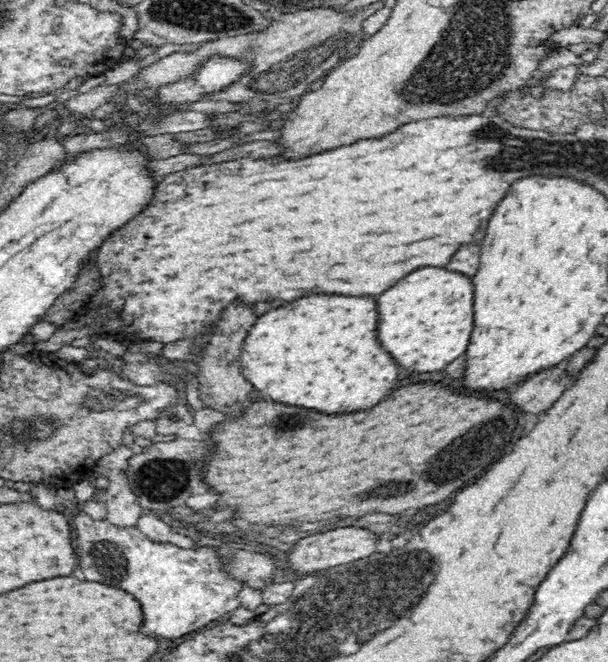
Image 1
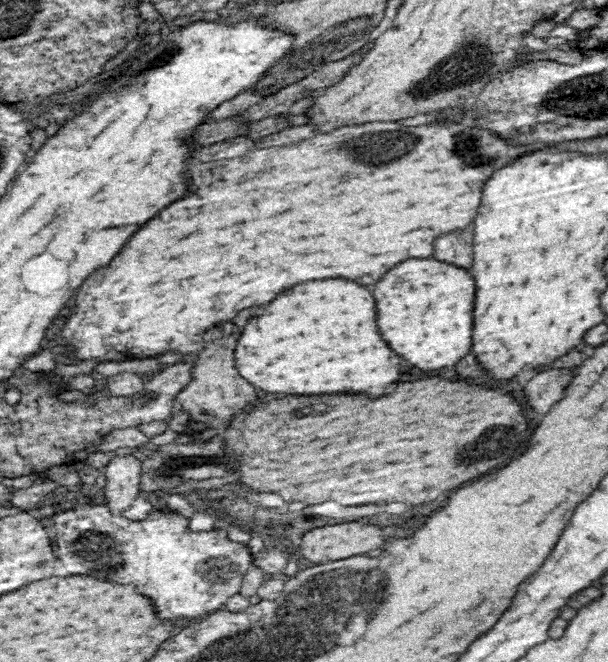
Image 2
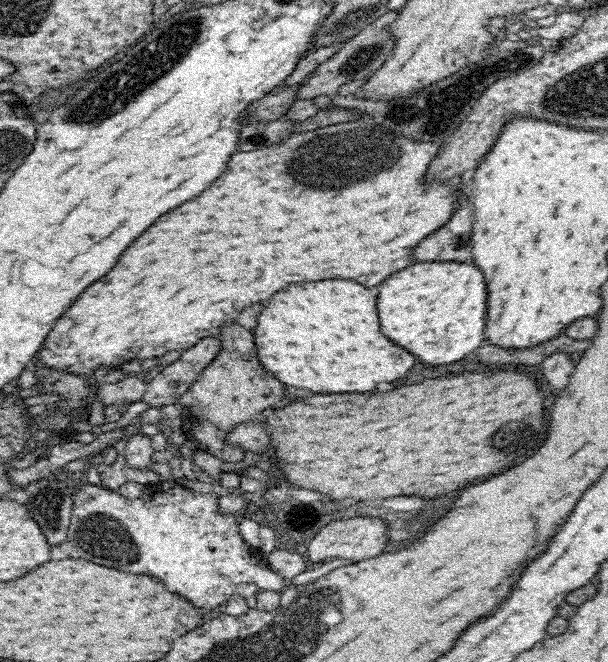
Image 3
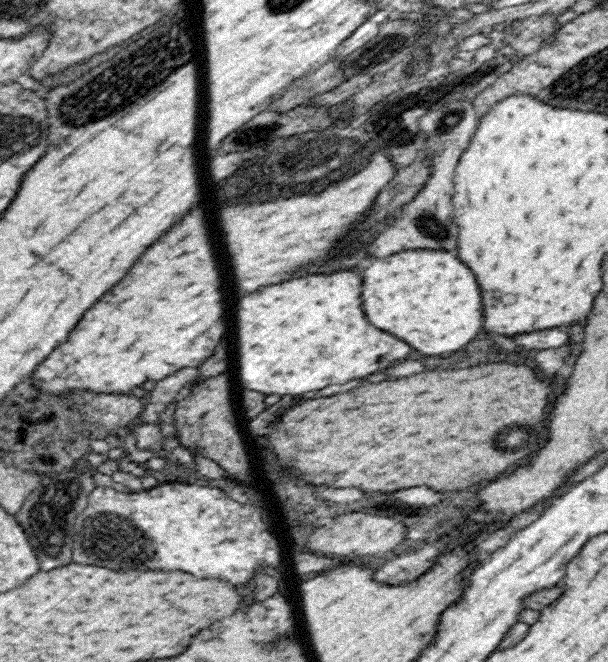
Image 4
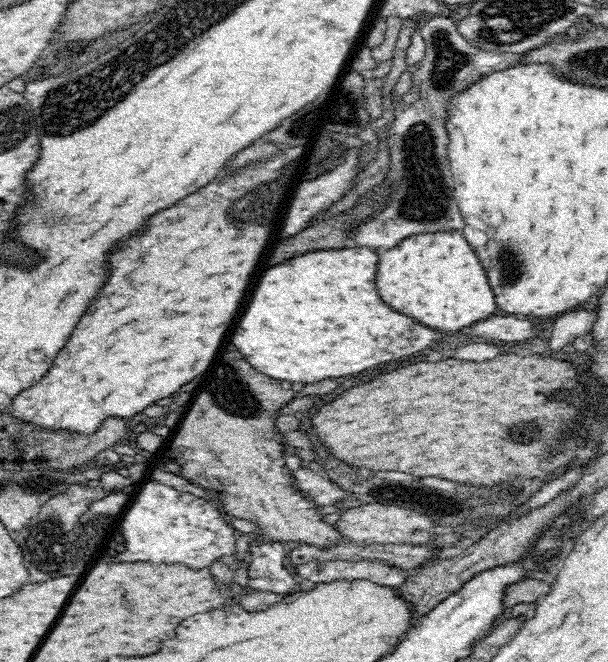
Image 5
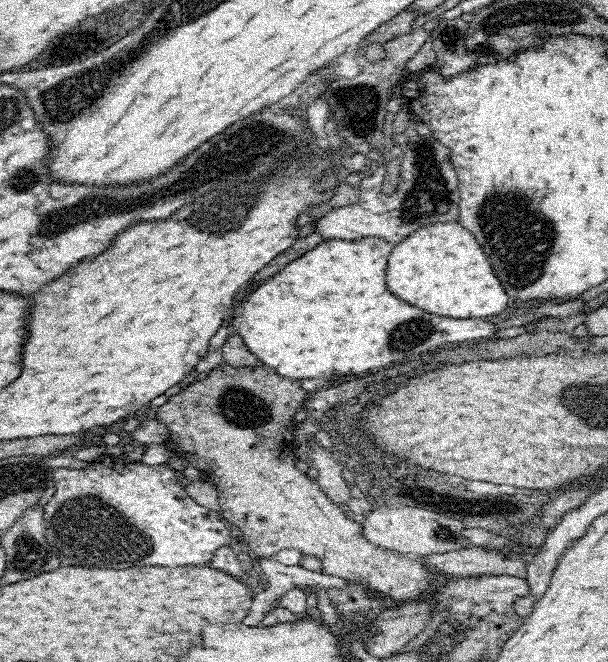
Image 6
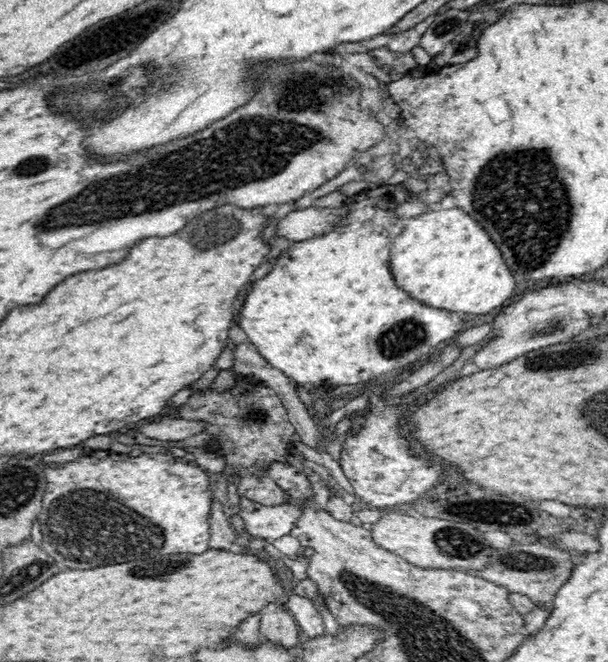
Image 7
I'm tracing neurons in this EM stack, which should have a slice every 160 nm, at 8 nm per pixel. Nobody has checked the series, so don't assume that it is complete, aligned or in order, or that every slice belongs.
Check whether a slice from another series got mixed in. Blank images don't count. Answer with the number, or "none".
none

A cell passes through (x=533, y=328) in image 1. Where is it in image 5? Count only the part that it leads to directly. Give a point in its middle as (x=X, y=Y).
(x=548, y=173)

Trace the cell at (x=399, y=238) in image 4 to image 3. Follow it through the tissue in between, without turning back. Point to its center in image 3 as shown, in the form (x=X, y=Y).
(x=453, y=241)

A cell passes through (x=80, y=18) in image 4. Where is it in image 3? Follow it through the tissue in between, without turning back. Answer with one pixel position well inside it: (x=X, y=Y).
(x=46, y=19)

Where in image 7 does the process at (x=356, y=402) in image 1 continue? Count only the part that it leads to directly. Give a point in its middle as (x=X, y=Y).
(x=329, y=312)

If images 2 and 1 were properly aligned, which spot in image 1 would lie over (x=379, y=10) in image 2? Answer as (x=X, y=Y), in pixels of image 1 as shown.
(x=376, y=9)

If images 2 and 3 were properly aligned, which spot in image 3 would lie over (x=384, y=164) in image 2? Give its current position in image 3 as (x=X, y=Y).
(x=383, y=168)

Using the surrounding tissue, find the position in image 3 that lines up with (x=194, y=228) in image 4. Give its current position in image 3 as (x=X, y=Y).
(x=173, y=228)

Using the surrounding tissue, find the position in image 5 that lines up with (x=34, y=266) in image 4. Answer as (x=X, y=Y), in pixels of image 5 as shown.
(x=25, y=272)

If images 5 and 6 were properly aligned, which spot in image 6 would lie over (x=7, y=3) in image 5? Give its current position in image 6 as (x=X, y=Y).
(x=3, y=1)

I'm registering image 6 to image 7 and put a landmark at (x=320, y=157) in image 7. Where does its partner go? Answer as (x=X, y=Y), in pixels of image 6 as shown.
(x=317, y=154)

